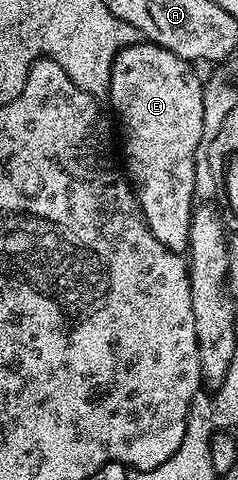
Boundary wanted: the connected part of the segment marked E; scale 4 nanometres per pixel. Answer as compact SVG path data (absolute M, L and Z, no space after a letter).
M149 42L129 44L124 50L118 52L118 57L114 60L114 65L110 71L110 90L108 93L108 101L110 100L115 114L118 115L119 122L122 123L122 148L126 151L124 172L133 187L135 196L138 198L138 204L142 208L142 216L146 219L146 225L150 227L156 240L165 248L181 253L185 253L190 247L190 215L196 203L194 194L196 162L194 159L196 158L196 150L202 141L202 130L204 128L204 94L202 93L204 80L203 77L200 78L194 73L194 68L195 65L191 61L164 50L159 44L151 44Z

